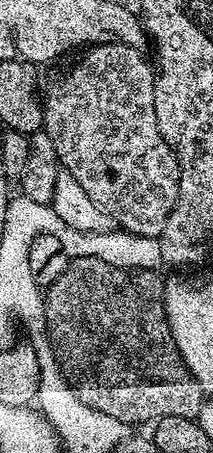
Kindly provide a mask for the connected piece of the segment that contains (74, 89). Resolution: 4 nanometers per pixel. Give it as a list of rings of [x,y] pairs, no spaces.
[[[111,42],[105,46],[93,46],[83,51],[84,59],[69,72],[64,78],[61,86],[56,86],[43,99],[44,125],[43,133],[50,136],[50,140],[54,140],[54,152],[58,156],[61,167],[70,172],[70,176],[74,176],[74,180],[78,180],[78,184],[82,184],[82,188],[86,188],[86,196],[90,196],[90,200],[94,200],[94,204],[98,204],[98,208],[102,208],[107,214],[112,215],[112,221],[117,227],[123,228],[129,234],[137,234],[138,236],[157,237],[162,228],[166,228],[166,220],[170,216],[170,212],[174,208],[174,204],[180,198],[180,165],[176,159],[176,154],[170,148],[170,144],[166,144],[166,140],[162,136],[162,132],[158,128],[158,116],[154,116],[154,88],[156,87],[156,76],[154,66],[151,61],[148,62],[140,55],[141,51],[134,46],[127,46],[121,42]]]

